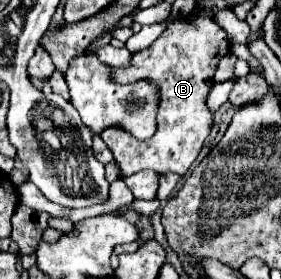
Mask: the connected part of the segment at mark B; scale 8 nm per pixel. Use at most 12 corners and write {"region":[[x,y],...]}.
{"region":[[210,16],[170,22],[114,84],[158,88],[158,130],[100,134],[122,178],[186,174],[228,34]]}

